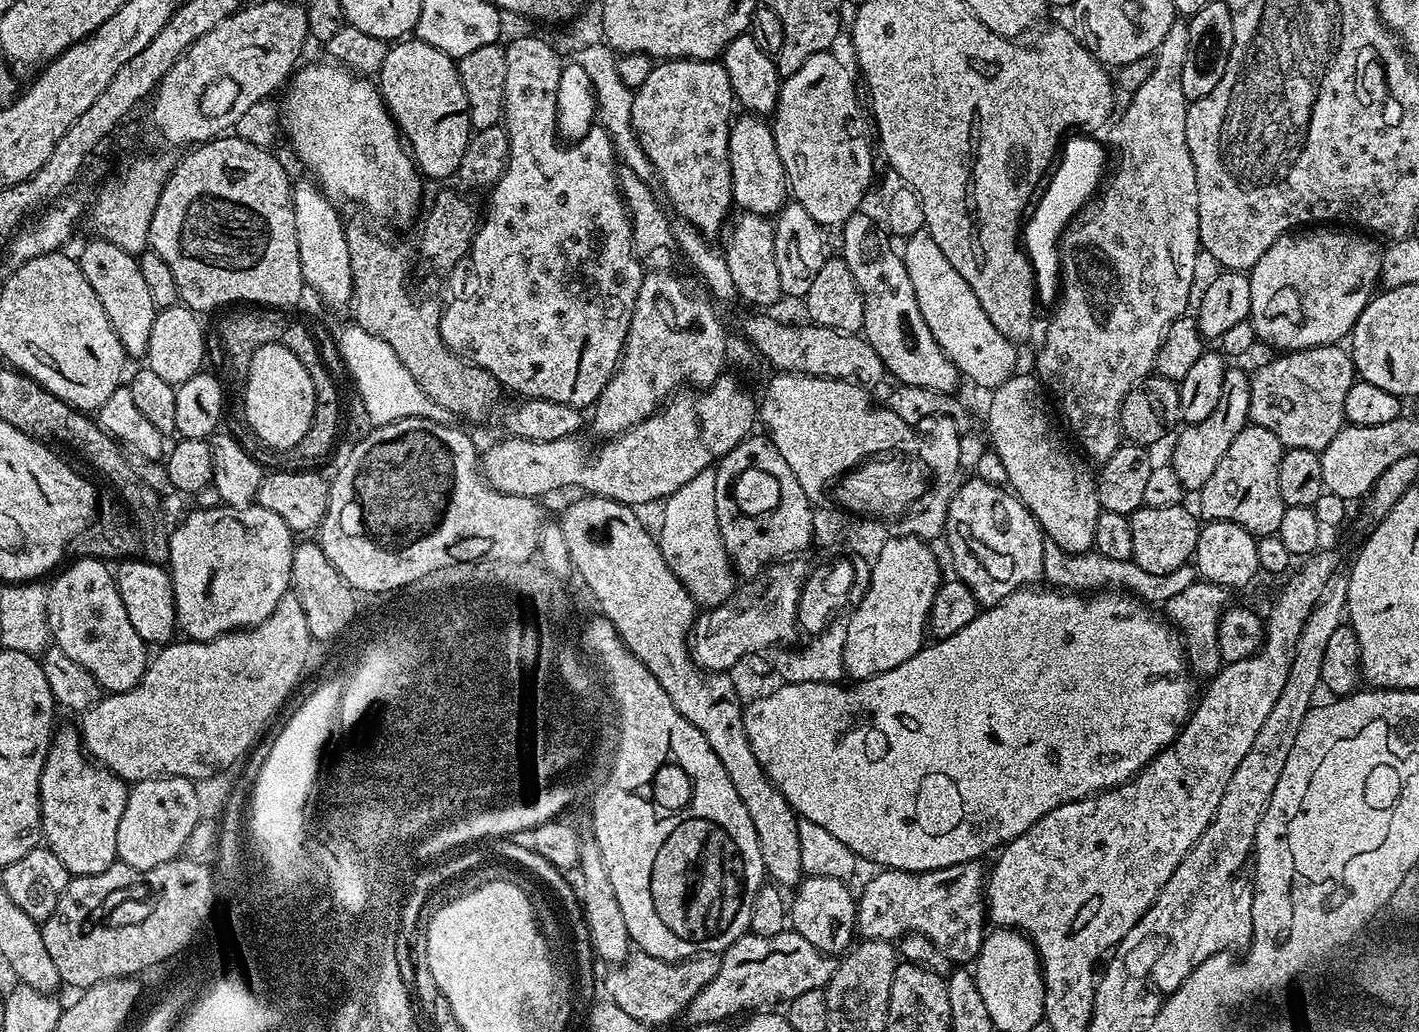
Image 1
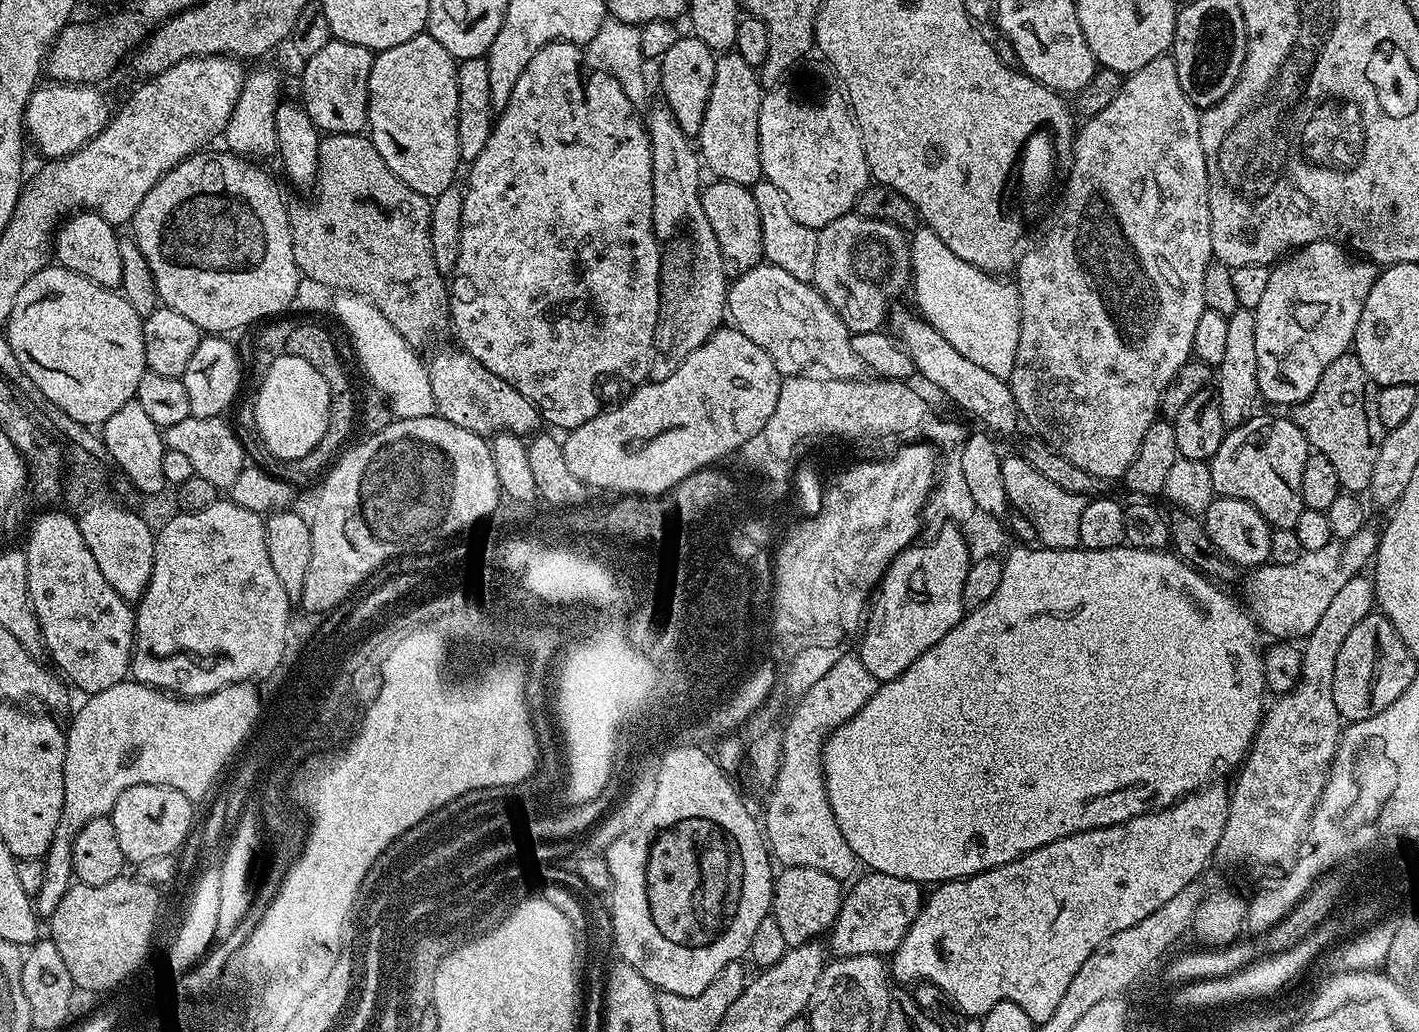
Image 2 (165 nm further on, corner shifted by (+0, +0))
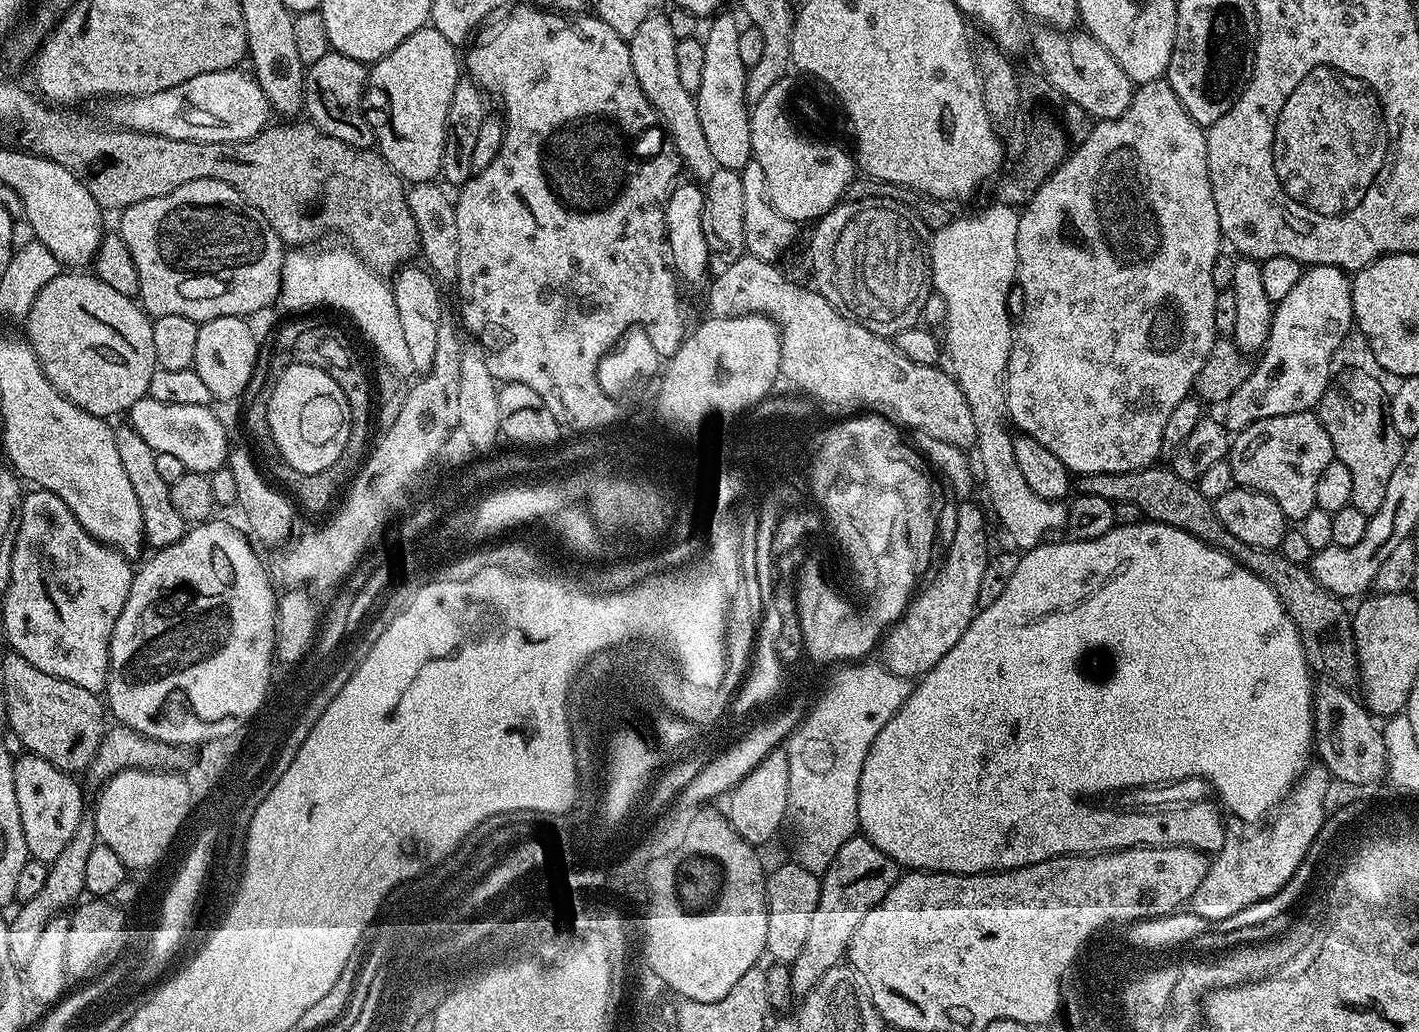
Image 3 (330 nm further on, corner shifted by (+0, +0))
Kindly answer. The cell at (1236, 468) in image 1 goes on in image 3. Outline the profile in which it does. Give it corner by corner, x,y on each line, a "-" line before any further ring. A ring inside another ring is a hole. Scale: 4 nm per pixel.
1315,411
1262,418
1231,437
1226,457
1239,487
1266,494
1278,502
1285,521
1299,522
1317,508
1314,490
1322,470
1334,459
1330,436

